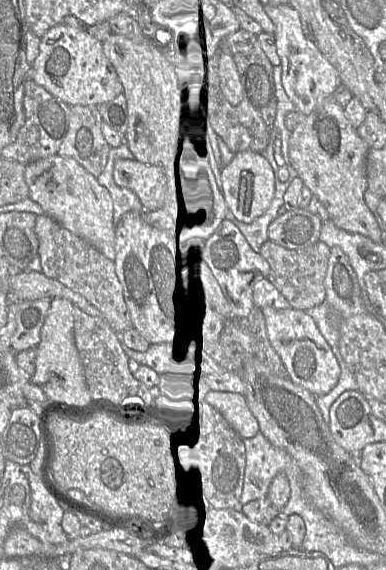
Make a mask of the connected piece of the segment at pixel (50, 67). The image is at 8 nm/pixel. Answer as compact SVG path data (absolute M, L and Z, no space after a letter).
M65 24L51 27L42 37L39 54L30 69L30 78L50 94L68 104L101 105L124 93L117 72L103 51L102 42L84 28Z

